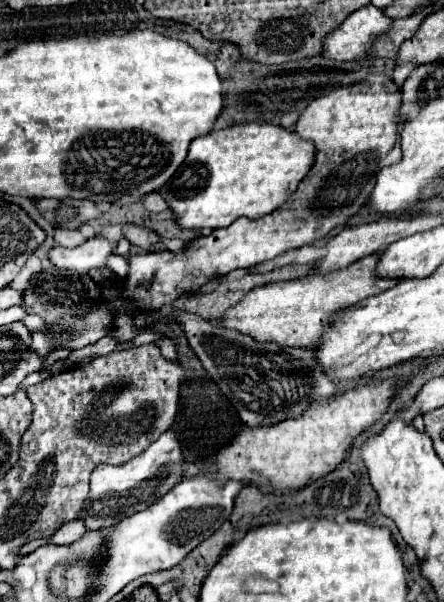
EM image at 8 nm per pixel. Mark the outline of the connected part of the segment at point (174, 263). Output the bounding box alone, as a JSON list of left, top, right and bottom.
[32,76,400,354]

